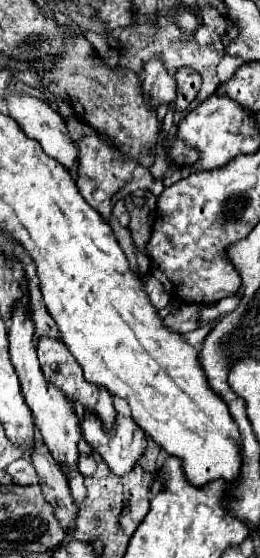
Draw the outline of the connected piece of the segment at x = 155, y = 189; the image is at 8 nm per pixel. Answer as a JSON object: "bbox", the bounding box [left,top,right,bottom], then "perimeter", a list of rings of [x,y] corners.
{"bbox":[74,135,164,219],"perimeter":[[[86,135],[86,137],[80,137],[78,141],[74,141],[76,149],[78,149],[78,177],[76,177],[76,183],[78,183],[78,189],[82,193],[82,197],[104,217],[108,219],[110,213],[112,213],[112,205],[114,201],[112,199],[106,199],[102,203],[98,203],[94,199],[94,191],[96,189],[102,189],[108,193],[108,197],[114,197],[116,193],[122,193],[122,195],[128,195],[132,191],[138,191],[138,189],[150,189],[156,197],[162,193],[164,185],[162,181],[154,181],[150,171],[140,167],[136,163],[136,159],[122,159],[122,155],[118,155],[118,151],[114,151],[114,147],[110,147],[110,143],[106,143],[100,135]]]}

